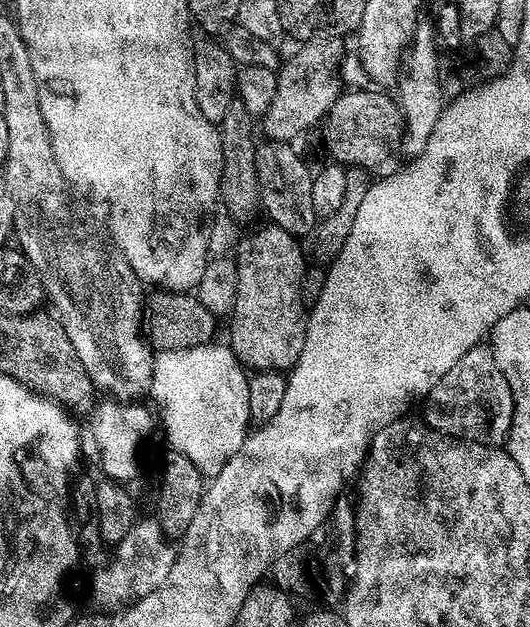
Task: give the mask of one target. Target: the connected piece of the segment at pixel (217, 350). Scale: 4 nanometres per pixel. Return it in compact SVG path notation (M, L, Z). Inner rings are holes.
M227 344L160 351L152 362L149 394L160 409L169 446L192 461L204 478L218 473L248 435L248 375Z

